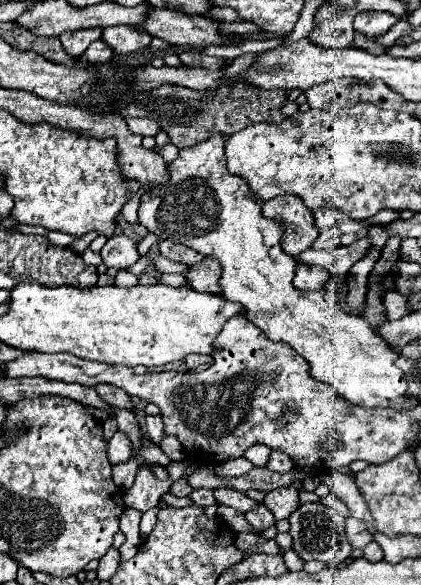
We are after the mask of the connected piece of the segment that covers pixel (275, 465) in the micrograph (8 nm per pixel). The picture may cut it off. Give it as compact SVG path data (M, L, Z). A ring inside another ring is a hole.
M271 450L271 456L269 456L269 462L267 462L267 468L273 470L273 472L287 472L291 470L295 464L289 456L285 456L285 452L277 452L277 450Z

